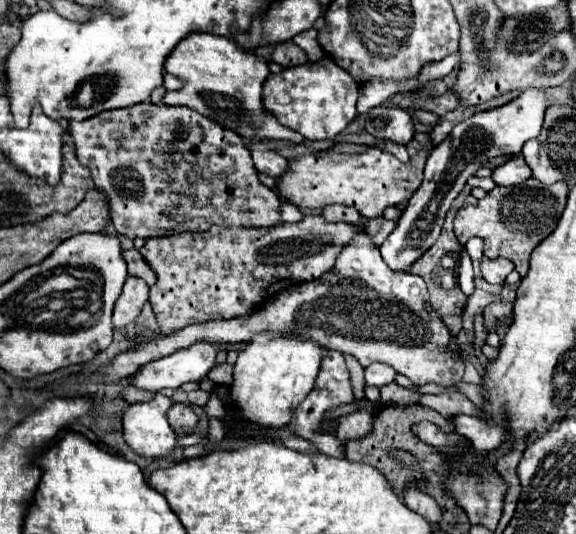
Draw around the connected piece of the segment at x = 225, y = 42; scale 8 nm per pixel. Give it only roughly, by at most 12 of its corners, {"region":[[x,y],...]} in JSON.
{"region":[[191,34],[165,72],[187,106],[245,140],[305,138],[263,110],[269,66],[229,38]]}

